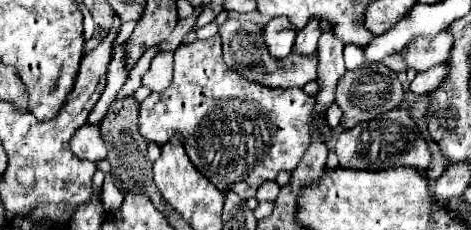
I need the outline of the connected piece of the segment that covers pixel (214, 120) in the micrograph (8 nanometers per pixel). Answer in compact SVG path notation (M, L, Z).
M221 36L181 44L175 50L175 76L171 86L167 92L149 94L141 102L139 110L139 132L145 140L165 144L173 136L181 138L195 168L199 168L199 172L207 176L221 192L233 190L243 200L253 198L257 188L267 180L275 180L279 172L295 170L295 164L303 160L307 148L311 146L311 136L315 134L311 124L319 124L319 134L323 140L331 140L333 128L327 124L325 112L323 120L315 116L315 96L305 94L301 88L267 88L245 80L225 64Z

